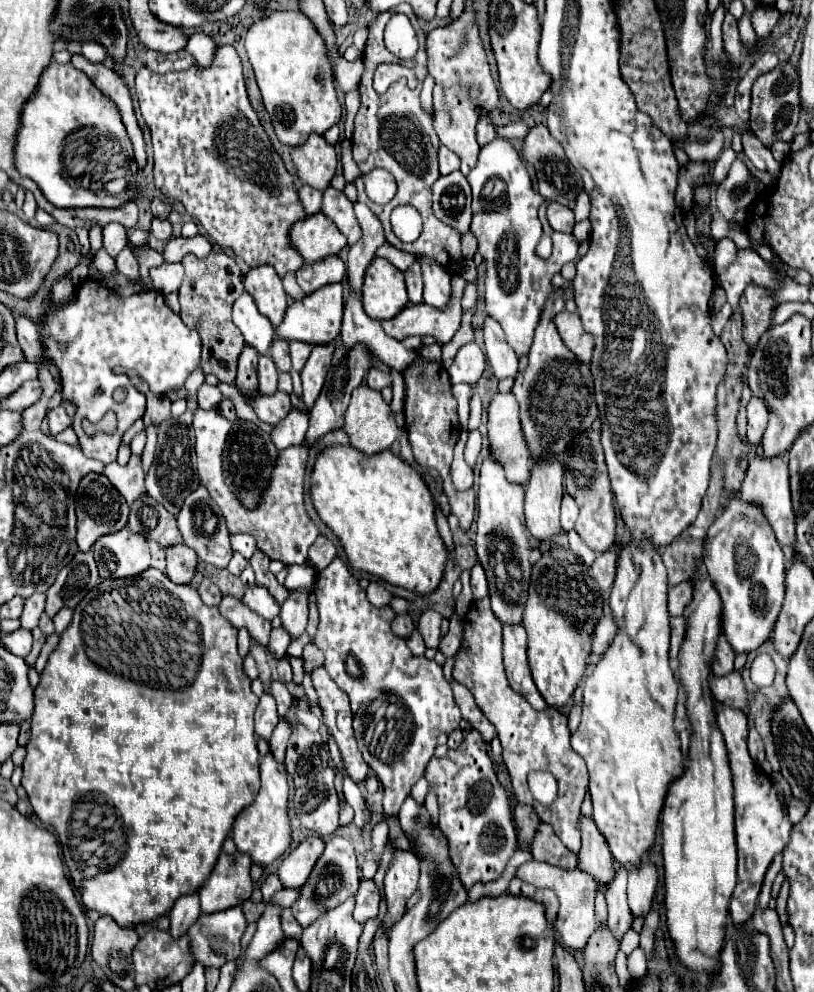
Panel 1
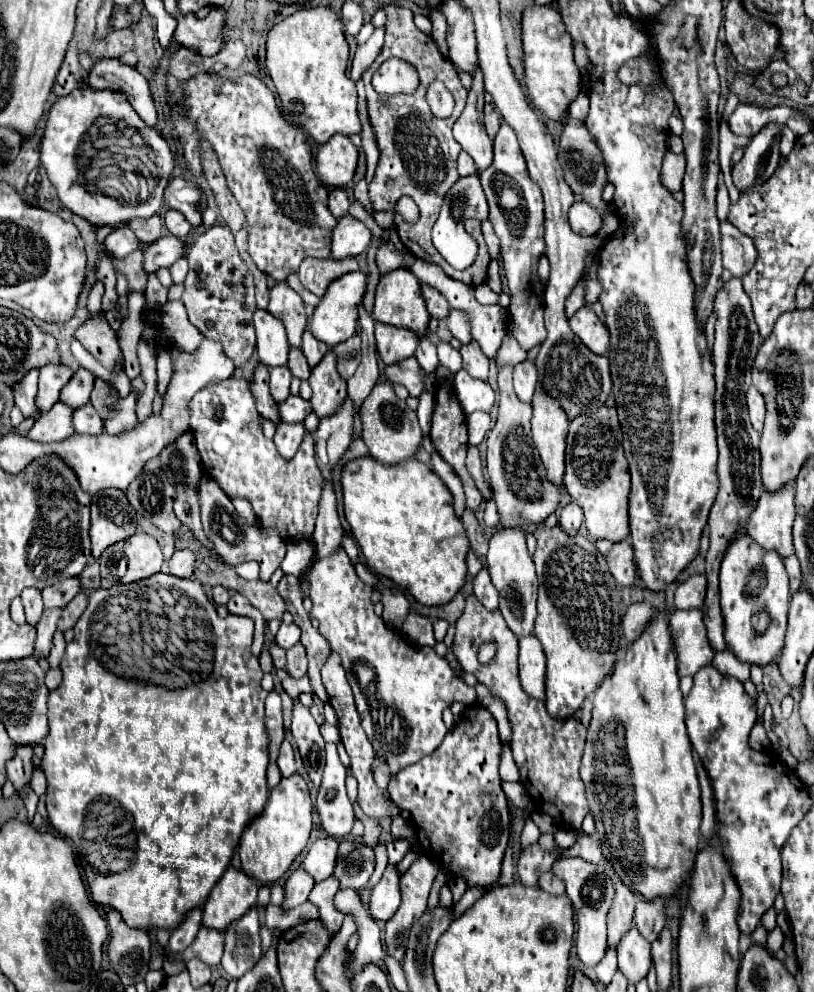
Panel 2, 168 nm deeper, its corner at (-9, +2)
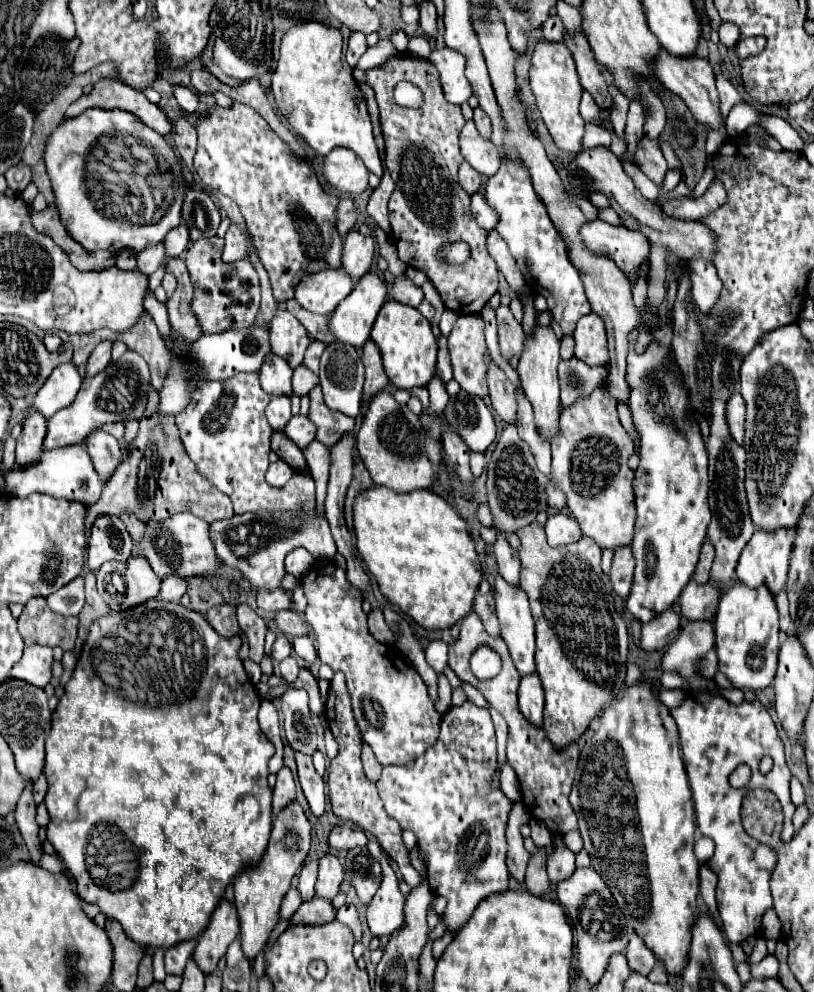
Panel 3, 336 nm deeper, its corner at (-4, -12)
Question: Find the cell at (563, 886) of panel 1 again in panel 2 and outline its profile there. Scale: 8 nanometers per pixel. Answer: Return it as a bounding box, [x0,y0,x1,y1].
[552,858,612,968]

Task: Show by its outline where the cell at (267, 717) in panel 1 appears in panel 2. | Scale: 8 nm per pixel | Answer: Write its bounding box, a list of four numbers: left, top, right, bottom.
[266,690,284,760]

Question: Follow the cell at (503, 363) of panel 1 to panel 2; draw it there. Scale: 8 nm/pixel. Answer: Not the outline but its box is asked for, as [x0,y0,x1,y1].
[514,362,538,402]

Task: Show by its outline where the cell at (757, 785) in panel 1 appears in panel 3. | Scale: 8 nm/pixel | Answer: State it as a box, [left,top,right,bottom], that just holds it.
[671,694,795,944]

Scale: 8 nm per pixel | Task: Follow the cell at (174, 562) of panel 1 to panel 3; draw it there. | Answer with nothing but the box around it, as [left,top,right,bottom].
[159,574,187,602]

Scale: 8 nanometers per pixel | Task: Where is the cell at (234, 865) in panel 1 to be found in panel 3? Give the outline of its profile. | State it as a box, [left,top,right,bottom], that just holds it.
[193,898,239,974]

